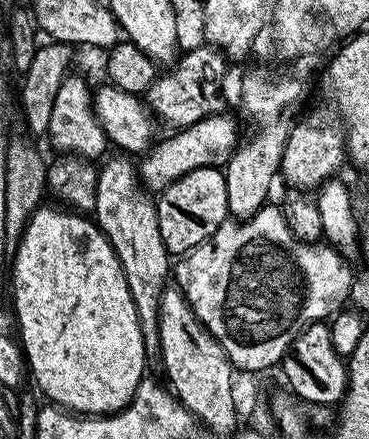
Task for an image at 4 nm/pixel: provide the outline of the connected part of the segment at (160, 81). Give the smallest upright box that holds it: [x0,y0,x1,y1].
[147,44,227,128]

